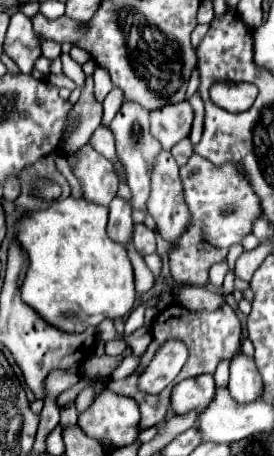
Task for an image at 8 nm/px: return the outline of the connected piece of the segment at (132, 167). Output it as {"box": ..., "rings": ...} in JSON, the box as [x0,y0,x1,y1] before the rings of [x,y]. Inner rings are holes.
{"box":[110,102,162,210],"rings":[[[124,102],[120,112],[110,124],[110,130],[116,136],[116,152],[118,160],[122,162],[126,170],[126,182],[132,192],[132,208],[134,210],[146,210],[146,200],[150,196],[150,176],[152,176],[152,162],[162,152],[160,142],[150,136],[150,124],[148,124],[148,110],[140,108],[138,104]]]}

